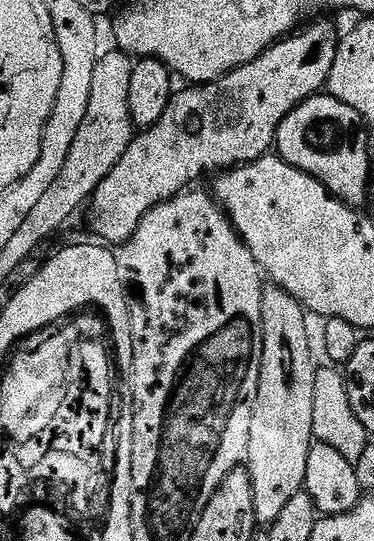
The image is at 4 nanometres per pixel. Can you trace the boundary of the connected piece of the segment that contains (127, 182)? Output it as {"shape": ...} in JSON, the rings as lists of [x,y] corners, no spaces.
{"shape":[[[320,22],[309,23],[309,28],[305,27],[295,37],[296,44],[291,44],[293,41],[288,38],[279,40],[258,58],[228,72],[222,79],[185,87],[188,88],[185,92],[177,91],[166,106],[166,114],[162,114],[162,118],[158,118],[154,126],[133,135],[118,166],[114,166],[114,170],[110,170],[110,174],[106,174],[106,178],[102,178],[102,182],[94,190],[86,208],[88,224],[96,235],[93,237],[99,238],[108,246],[125,244],[134,230],[138,230],[138,222],[142,222],[151,208],[157,208],[162,202],[179,196],[191,185],[188,184],[191,180],[196,180],[207,172],[216,174],[221,170],[253,164],[255,160],[269,155],[276,142],[276,128],[286,118],[286,114],[290,114],[311,96],[317,95],[327,85],[330,70],[334,70],[334,58],[338,54],[341,37],[331,36],[326,25],[316,23]]]}

